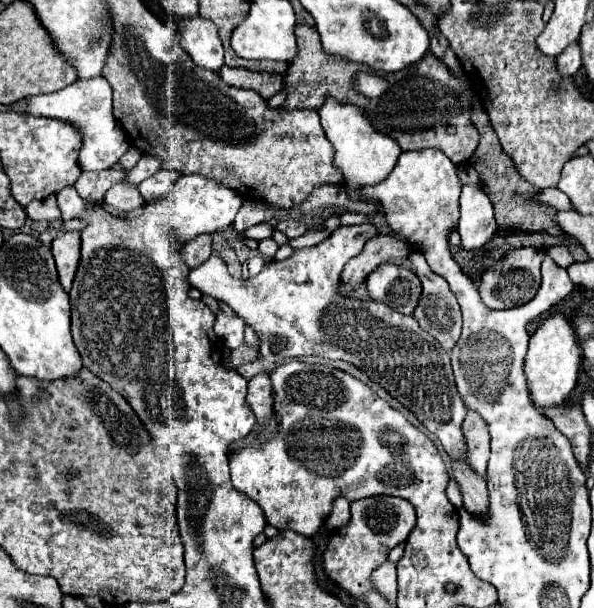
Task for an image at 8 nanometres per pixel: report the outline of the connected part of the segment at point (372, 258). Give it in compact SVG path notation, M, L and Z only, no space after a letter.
M375 236L367 240L363 252L349 260L343 270L343 284L361 284L385 260L401 260L409 256L409 244L397 236Z

